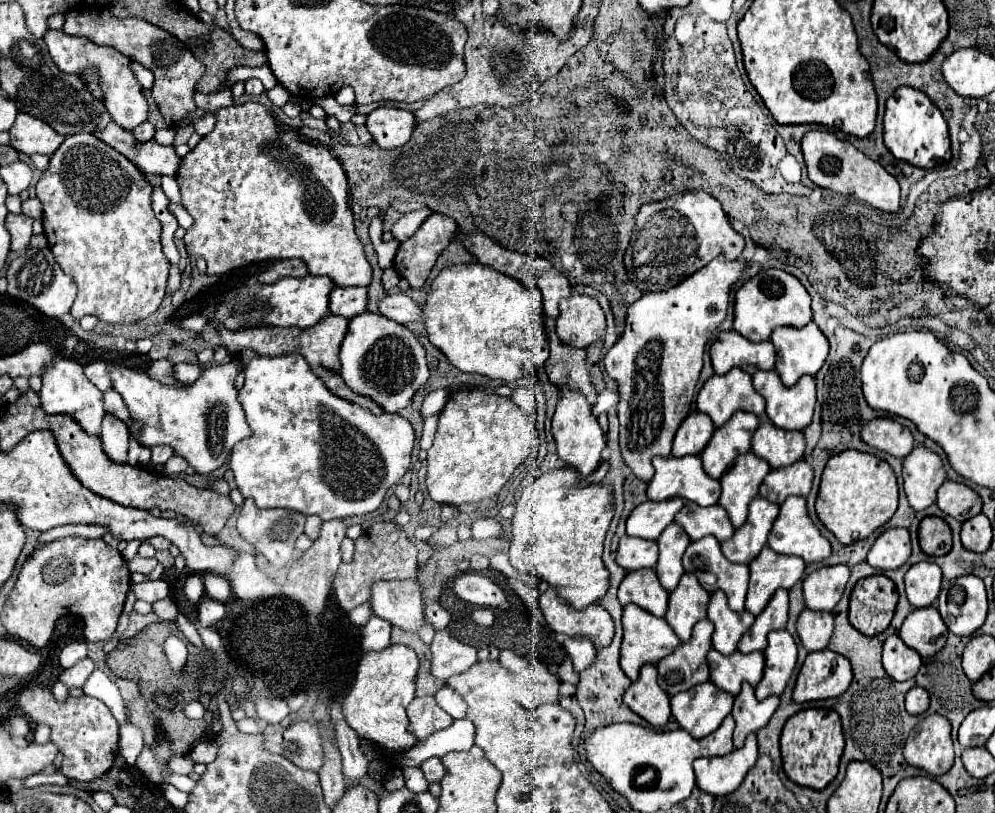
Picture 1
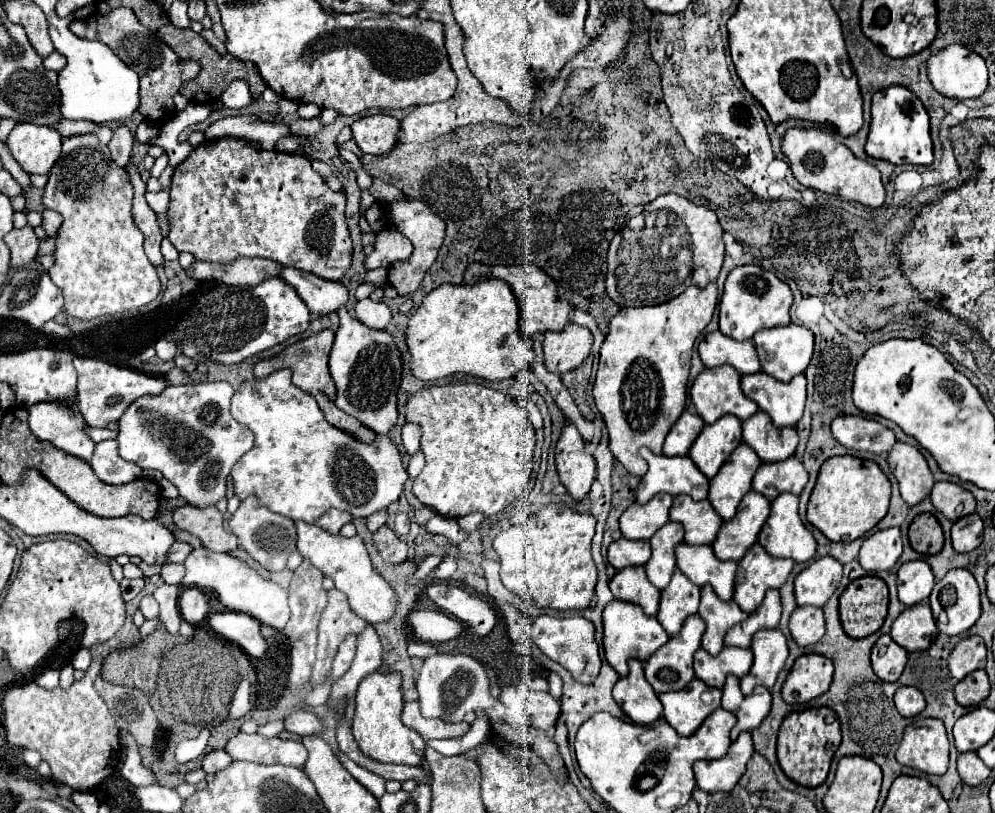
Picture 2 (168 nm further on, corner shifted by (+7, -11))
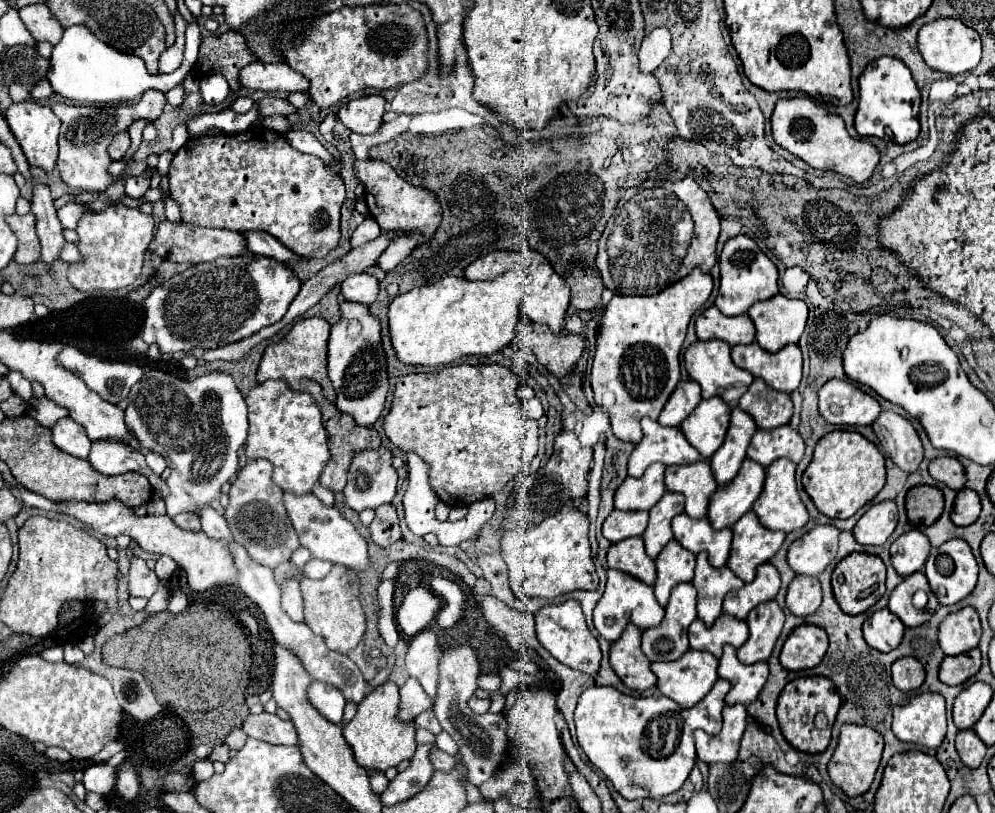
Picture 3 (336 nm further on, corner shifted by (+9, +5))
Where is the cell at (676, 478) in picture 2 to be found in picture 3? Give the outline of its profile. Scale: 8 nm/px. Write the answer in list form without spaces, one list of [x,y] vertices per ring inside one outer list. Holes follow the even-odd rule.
[[[647,416],[641,420],[641,428],[643,438],[629,456],[629,476],[641,478],[647,466],[653,462],[663,462],[665,466],[671,466],[691,464],[701,458],[679,428],[667,428]]]

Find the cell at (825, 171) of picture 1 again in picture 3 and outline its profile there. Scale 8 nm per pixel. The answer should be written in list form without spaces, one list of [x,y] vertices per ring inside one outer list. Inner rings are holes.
[[[809,96],[779,98],[771,116],[771,128],[773,138],[781,148],[799,156],[817,170],[839,172],[857,184],[865,182],[879,164],[879,150],[873,144],[851,138],[845,130],[843,118],[827,112],[825,106],[819,106]]]

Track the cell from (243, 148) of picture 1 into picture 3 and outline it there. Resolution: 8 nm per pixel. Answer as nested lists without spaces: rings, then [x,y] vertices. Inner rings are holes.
[[[261,128],[261,140],[243,134],[203,134],[177,150],[169,168],[171,198],[181,206],[181,220],[205,228],[263,230],[303,258],[329,254],[339,240],[339,210],[345,200],[343,180],[331,176],[313,154],[299,154],[283,134]],[[261,142],[261,148],[249,144]]]

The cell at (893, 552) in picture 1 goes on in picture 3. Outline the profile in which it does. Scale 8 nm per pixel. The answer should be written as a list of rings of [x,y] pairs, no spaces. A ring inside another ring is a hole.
[[[893,500],[873,504],[855,524],[853,534],[859,544],[885,544],[897,526],[897,506]]]

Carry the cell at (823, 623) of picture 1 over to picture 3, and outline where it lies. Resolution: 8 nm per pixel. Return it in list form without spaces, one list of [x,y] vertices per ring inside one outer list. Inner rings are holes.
[[[795,576],[787,590],[787,608],[795,616],[809,616],[821,606],[821,584],[815,576]]]

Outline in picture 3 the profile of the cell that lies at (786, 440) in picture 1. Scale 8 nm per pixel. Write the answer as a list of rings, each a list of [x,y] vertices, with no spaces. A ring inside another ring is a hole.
[[[755,378],[751,388],[739,398],[739,406],[753,416],[759,428],[777,428],[789,424],[789,418],[793,414],[789,394],[775,392],[759,378]]]

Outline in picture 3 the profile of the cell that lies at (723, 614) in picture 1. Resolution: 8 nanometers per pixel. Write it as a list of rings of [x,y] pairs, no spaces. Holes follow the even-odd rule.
[[[701,552],[697,554],[693,586],[697,588],[697,614],[707,626],[711,626],[723,612],[721,604],[725,594],[729,590],[741,588],[743,580],[739,580],[739,576],[735,576],[727,566],[711,566],[707,552]]]

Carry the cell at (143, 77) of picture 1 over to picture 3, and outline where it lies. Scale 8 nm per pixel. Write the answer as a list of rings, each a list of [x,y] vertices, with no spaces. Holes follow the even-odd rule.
[[[189,24],[185,38],[187,38],[187,44],[191,44],[191,48],[185,50],[183,64],[173,74],[149,74],[143,60],[139,60],[139,56],[117,52],[115,48],[109,48],[107,44],[97,40],[91,32],[87,32],[87,28],[71,26],[65,30],[61,42],[53,48],[53,56],[49,60],[51,68],[47,70],[47,80],[51,82],[57,94],[61,94],[67,100],[81,102],[81,104],[93,104],[93,102],[123,104],[151,88],[167,92],[175,88],[187,76],[191,66],[197,62],[199,44],[201,44],[199,26]]]

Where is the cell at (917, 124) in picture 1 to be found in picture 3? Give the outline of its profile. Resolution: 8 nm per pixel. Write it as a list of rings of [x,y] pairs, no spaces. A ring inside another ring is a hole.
[[[891,56],[867,64],[859,76],[859,106],[855,112],[855,130],[861,136],[875,136],[895,144],[907,144],[919,136],[919,90],[909,68]]]

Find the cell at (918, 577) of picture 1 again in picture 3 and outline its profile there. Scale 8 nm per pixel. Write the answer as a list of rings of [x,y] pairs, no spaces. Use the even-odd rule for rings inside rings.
[[[909,530],[891,544],[891,562],[899,576],[919,572],[929,556],[929,540],[921,530]]]

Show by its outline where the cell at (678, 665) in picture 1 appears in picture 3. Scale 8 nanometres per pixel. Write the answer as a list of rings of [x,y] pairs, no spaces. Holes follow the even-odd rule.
[[[691,582],[677,584],[673,588],[669,604],[665,606],[665,618],[655,628],[643,630],[643,652],[645,652],[645,656],[651,662],[657,662],[657,660],[677,660],[677,658],[681,658],[689,650],[687,628],[697,618],[695,602],[697,602],[697,592],[695,592],[695,586]]]

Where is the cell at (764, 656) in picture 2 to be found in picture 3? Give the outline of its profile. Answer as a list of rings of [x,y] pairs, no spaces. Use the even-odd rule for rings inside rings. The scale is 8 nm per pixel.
[[[767,600],[757,604],[745,622],[749,626],[749,638],[737,650],[737,656],[743,664],[765,662],[771,656],[771,650],[781,634],[785,614],[775,600]]]

